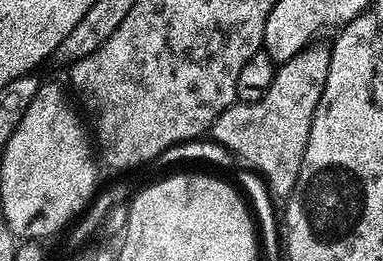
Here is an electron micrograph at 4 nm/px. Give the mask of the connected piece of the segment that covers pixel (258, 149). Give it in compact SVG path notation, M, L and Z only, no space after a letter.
M314 43L299 55L295 55L290 61L280 62L275 79L267 91L267 95L263 95L263 99L235 103L230 109L223 111L223 115L219 115L215 119L211 130L211 137L214 137L223 148L230 149L239 160L249 164L246 166L250 170L260 174L265 184L268 185L270 194L277 199L288 199L293 194L293 188L299 179L313 116L317 110L319 99L323 95L323 87L327 83L331 49L328 44L321 44Z

